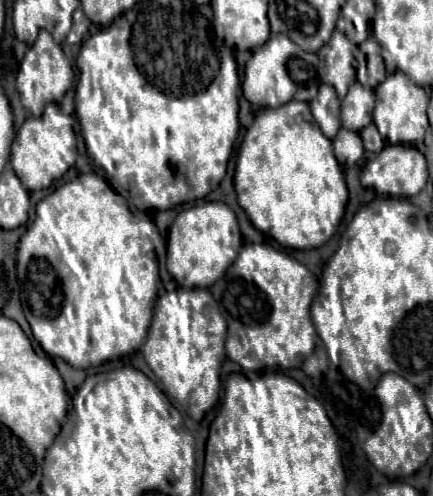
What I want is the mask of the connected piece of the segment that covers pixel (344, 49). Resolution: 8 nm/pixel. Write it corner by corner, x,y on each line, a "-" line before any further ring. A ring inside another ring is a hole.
335,27
331,41
323,45
317,51
317,55
319,55
321,81
335,87
339,99
343,99
347,95
349,85
353,85
356,79
351,41

